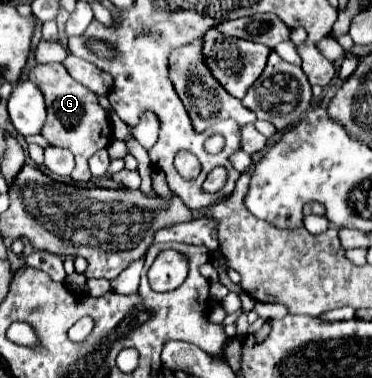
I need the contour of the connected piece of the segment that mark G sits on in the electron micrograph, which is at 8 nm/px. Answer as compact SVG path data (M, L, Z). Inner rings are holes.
M38 64L30 72L30 80L42 90L42 94L46 98L46 106L48 106L48 118L42 128L42 136L52 146L68 148L74 154L76 166L74 166L70 178L76 184L90 182L92 174L88 170L88 158L94 152L106 148L114 138L108 112L100 106L98 96L94 92L90 92L86 86L82 86L80 82L76 82L62 64Z

